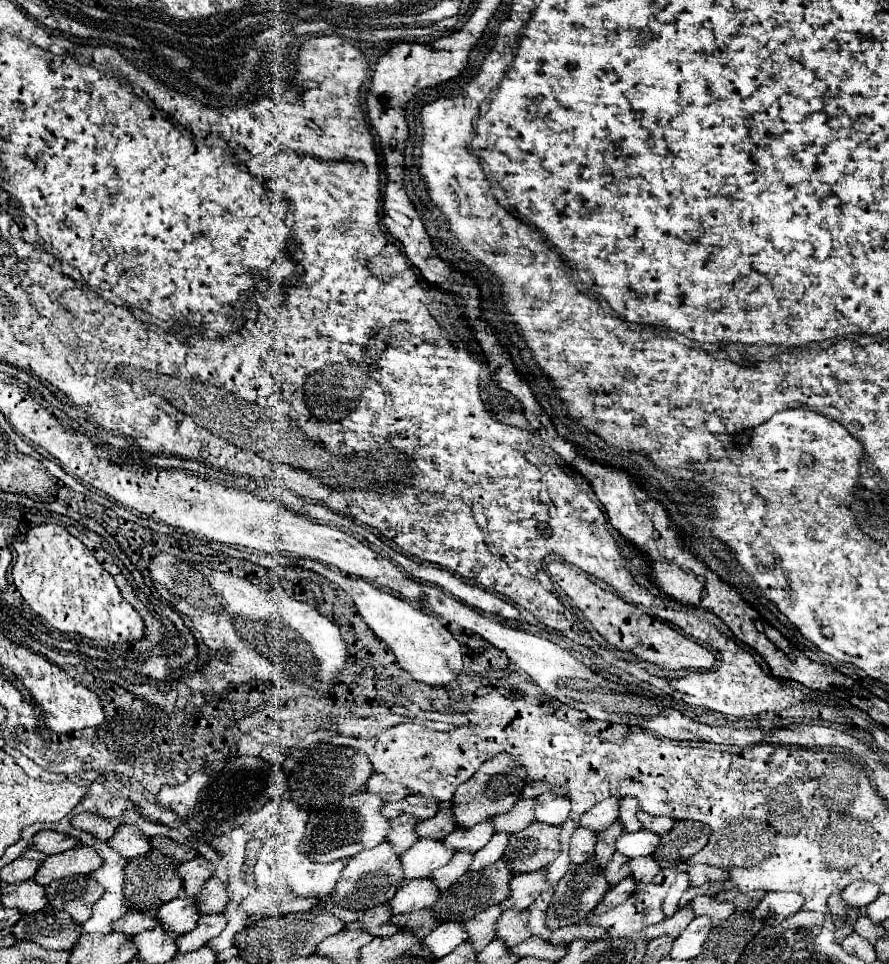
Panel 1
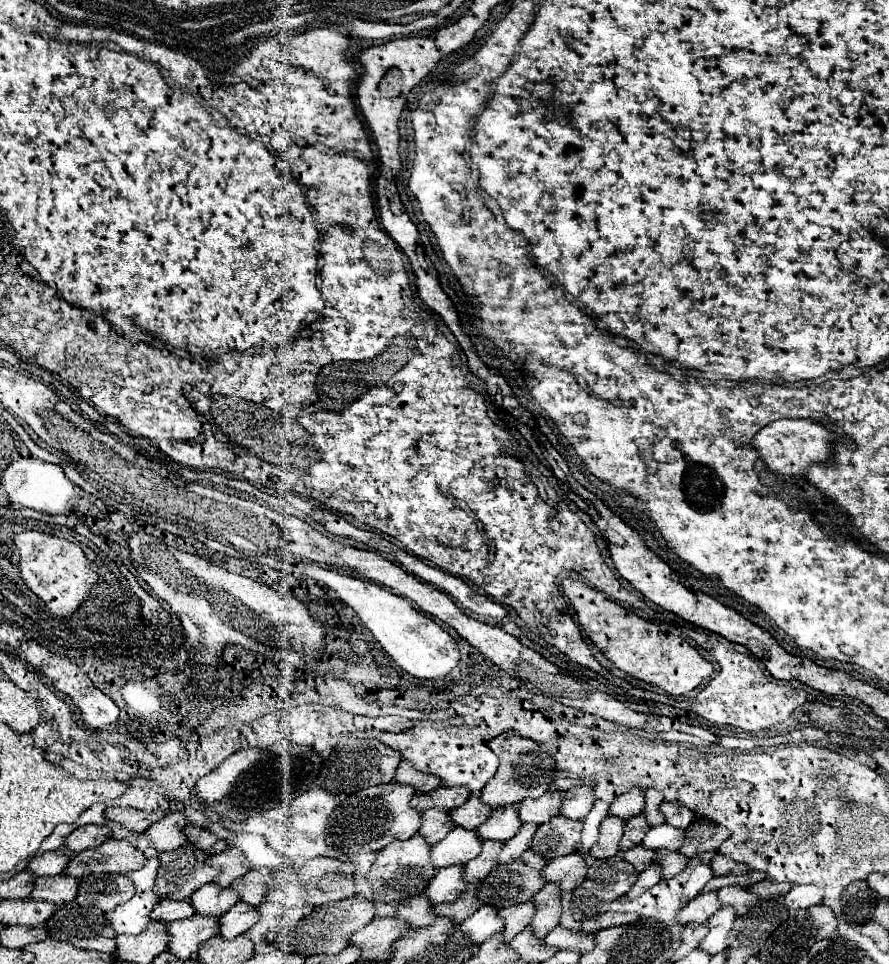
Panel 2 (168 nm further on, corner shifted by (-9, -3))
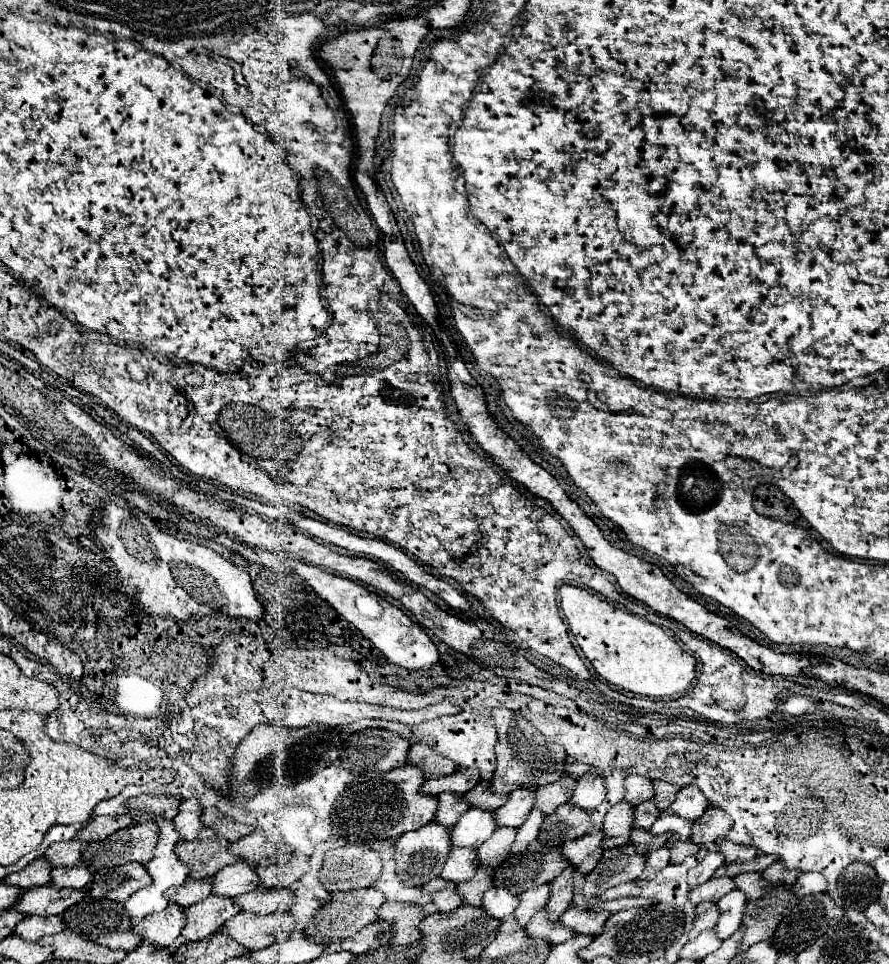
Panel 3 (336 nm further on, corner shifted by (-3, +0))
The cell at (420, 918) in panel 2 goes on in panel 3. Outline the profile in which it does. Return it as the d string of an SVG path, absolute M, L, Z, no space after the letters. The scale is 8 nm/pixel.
M431 879L429 883L425 883L427 893L431 893L431 907L435 911L453 911L461 905L461 897L455 891L455 885L451 881L443 881L443 879Z

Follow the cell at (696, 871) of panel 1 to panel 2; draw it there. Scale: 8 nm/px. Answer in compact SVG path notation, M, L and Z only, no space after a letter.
M715 854L715 858L711 860L711 868L717 876L727 876L727 874L745 874L749 872L749 866L747 864L741 864L741 862L735 862L731 860L729 856L723 856L723 854Z

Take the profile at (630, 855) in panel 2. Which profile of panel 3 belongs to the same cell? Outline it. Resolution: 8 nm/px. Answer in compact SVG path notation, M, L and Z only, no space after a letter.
M633 829L631 831L631 845L635 845L635 849L641 855L647 855L655 849L661 849L667 839L669 839L669 835L651 835L645 829Z

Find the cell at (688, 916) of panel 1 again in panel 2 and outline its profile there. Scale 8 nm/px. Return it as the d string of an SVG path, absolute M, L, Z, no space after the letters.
M705 892L705 894L695 896L695 898L677 914L677 920L679 920L681 924L689 924L689 922L703 924L703 922L707 922L719 908L721 908L721 904L719 904L719 898L717 898L717 892Z

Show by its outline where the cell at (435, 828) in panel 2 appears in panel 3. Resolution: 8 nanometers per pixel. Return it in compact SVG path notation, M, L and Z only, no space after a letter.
M441 793L437 801L439 805L433 821L443 827L453 827L459 821L459 817L469 809L469 805L459 795L451 795L451 793Z

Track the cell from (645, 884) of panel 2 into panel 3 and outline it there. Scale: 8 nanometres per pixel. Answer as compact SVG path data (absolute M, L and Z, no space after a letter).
M661 847L657 851L651 851L647 855L647 863L645 863L645 871L643 871L641 879L643 881L653 879L663 867L667 867L667 863L669 863L669 849L667 847Z

